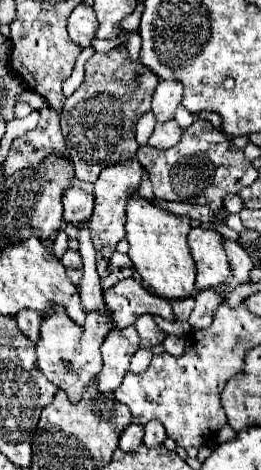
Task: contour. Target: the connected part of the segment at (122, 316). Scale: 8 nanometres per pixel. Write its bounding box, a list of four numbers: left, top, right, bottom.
[104,278,174,328]

